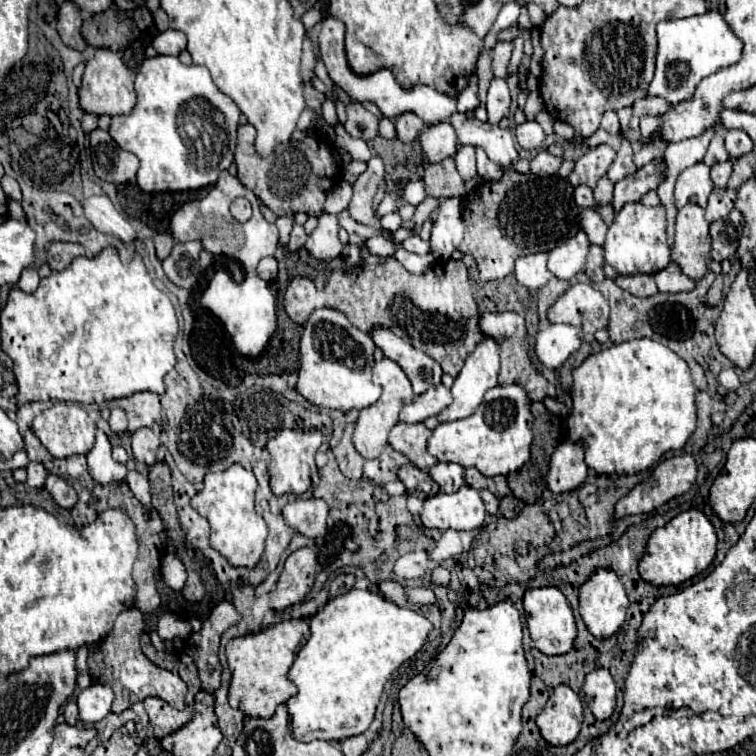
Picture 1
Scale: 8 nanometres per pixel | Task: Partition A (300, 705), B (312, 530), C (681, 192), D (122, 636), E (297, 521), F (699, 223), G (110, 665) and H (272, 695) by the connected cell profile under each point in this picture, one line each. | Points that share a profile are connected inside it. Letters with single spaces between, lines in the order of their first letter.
A
B E
C
D G
F
H

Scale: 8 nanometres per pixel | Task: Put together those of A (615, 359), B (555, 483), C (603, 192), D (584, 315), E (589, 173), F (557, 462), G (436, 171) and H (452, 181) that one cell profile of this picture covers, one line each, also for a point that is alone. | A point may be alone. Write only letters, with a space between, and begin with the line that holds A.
A
B F
C
D
E
G H

